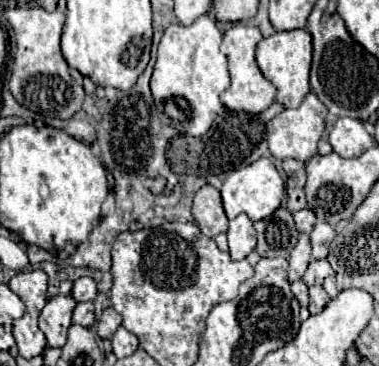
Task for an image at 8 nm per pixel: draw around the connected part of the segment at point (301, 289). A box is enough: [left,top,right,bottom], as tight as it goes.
[291,281,309,319]

